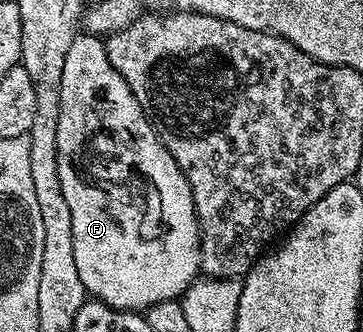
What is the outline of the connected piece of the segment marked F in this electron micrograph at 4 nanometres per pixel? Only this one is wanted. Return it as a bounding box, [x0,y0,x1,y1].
[57,34,200,313]

